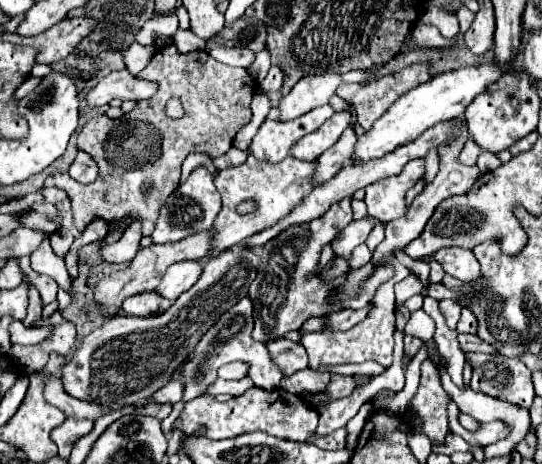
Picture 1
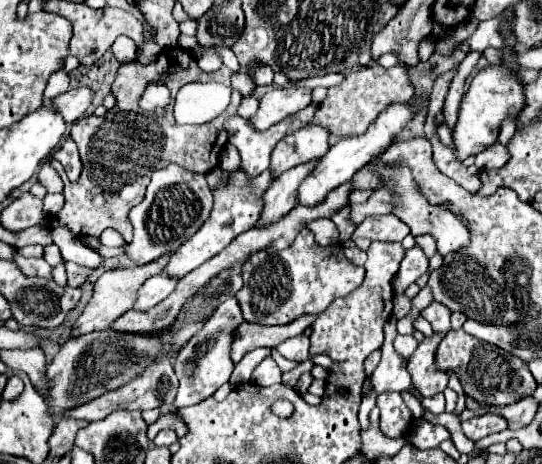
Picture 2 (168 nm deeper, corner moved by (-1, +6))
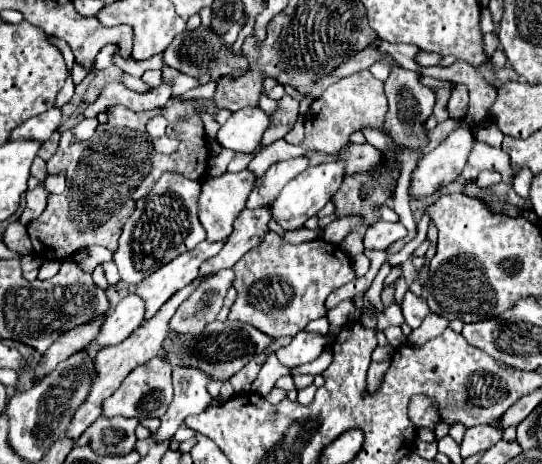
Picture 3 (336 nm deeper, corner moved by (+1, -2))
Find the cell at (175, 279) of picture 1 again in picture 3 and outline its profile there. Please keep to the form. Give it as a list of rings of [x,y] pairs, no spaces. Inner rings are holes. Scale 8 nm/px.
[[[128,295],[124,297],[114,311],[110,311],[100,327],[100,333],[96,335],[96,339],[84,349],[88,353],[88,357],[94,359],[94,355],[108,345],[116,345],[120,341],[124,341],[142,321],[144,317],[144,301],[136,295]]]

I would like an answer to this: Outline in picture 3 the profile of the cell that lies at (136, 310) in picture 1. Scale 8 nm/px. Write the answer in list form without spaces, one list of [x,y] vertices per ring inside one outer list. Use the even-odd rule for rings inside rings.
[[[198,277],[196,281],[192,281],[192,285],[186,285],[184,289],[180,289],[180,293],[172,295],[170,301],[166,301],[166,305],[164,305],[150,321],[146,321],[146,325],[140,325],[128,339],[124,339],[124,341],[118,343],[118,345],[112,345],[112,347],[106,347],[106,349],[100,349],[100,351],[98,351],[98,355],[96,355],[96,359],[94,359],[96,377],[92,379],[92,387],[90,387],[90,393],[88,393],[86,401],[84,401],[84,403],[76,409],[76,413],[72,415],[72,421],[70,421],[68,429],[66,429],[66,437],[68,437],[68,439],[78,439],[78,437],[102,415],[102,403],[104,403],[104,399],[110,397],[110,395],[120,387],[120,383],[126,379],[126,375],[128,375],[134,367],[144,365],[146,361],[150,361],[152,357],[156,357],[156,355],[160,353],[162,341],[164,341],[166,333],[168,333],[168,321],[170,321],[170,317],[176,313],[178,305],[180,305],[180,303],[196,289],[196,285],[200,285],[204,279],[206,279],[206,277]]]

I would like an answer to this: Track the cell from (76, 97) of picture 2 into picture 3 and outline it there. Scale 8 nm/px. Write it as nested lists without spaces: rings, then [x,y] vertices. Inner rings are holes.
[[[52,107],[48,111],[44,111],[42,115],[36,115],[36,117],[30,117],[28,121],[24,121],[20,127],[16,127],[12,133],[10,133],[10,139],[16,141],[16,139],[36,139],[40,143],[44,143],[60,125],[60,109],[58,107]]]

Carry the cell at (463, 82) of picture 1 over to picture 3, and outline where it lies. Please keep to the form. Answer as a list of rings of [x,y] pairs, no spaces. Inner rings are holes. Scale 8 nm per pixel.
[[[330,161],[330,163],[322,163],[322,165],[316,165],[316,167],[308,167],[304,173],[300,173],[300,177],[294,177],[282,191],[280,195],[276,197],[276,201],[272,201],[270,205],[270,213],[272,213],[272,219],[284,229],[284,231],[294,231],[294,229],[300,229],[304,225],[304,221],[312,215],[316,215],[326,203],[328,199],[340,189],[342,185],[342,173],[344,169],[344,163],[338,163],[338,161]]]

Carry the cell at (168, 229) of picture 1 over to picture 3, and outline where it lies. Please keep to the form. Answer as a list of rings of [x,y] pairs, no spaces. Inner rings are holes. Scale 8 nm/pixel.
[[[164,173],[152,191],[136,203],[136,209],[128,217],[118,241],[118,249],[112,257],[122,281],[136,285],[160,269],[160,265],[166,265],[180,253],[194,249],[200,241],[204,241],[206,233],[198,221],[198,195],[198,181],[186,179],[178,173]]]

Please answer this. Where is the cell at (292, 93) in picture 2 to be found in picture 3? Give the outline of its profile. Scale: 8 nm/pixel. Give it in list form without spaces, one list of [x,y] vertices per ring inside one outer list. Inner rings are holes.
[[[260,107],[240,109],[216,133],[216,141],[232,151],[254,153],[260,145],[264,131],[270,125],[270,117]]]

